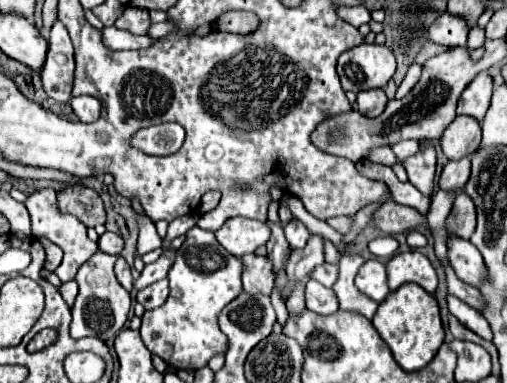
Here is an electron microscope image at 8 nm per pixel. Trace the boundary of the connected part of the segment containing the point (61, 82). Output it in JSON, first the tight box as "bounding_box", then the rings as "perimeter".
{"bounding_box":[40,23,74,103],"perimeter":[[[56,23],[56,29],[50,33],[48,59],[40,71],[42,87],[46,95],[58,103],[68,103],[72,97],[74,81],[74,49],[70,35],[62,23]]]}

